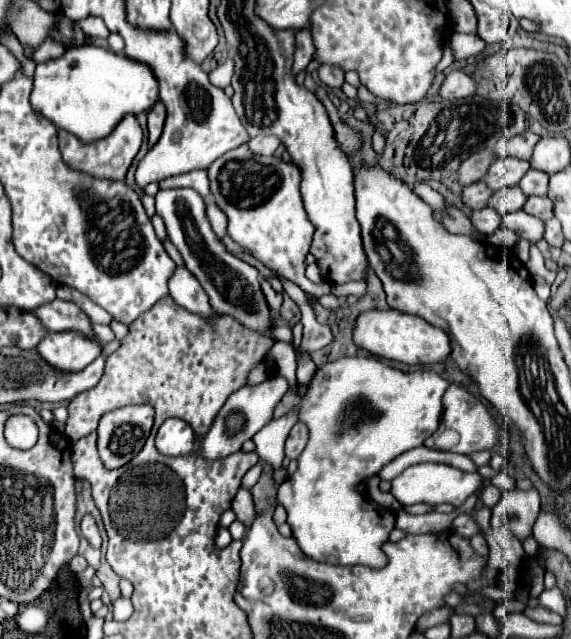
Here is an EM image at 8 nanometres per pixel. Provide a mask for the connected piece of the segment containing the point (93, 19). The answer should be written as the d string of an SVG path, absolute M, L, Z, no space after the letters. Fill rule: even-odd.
M87 16L87 18L79 20L77 26L81 28L81 32L85 36L91 36L91 38L107 38L109 36L109 30L107 30L105 22L97 16Z

